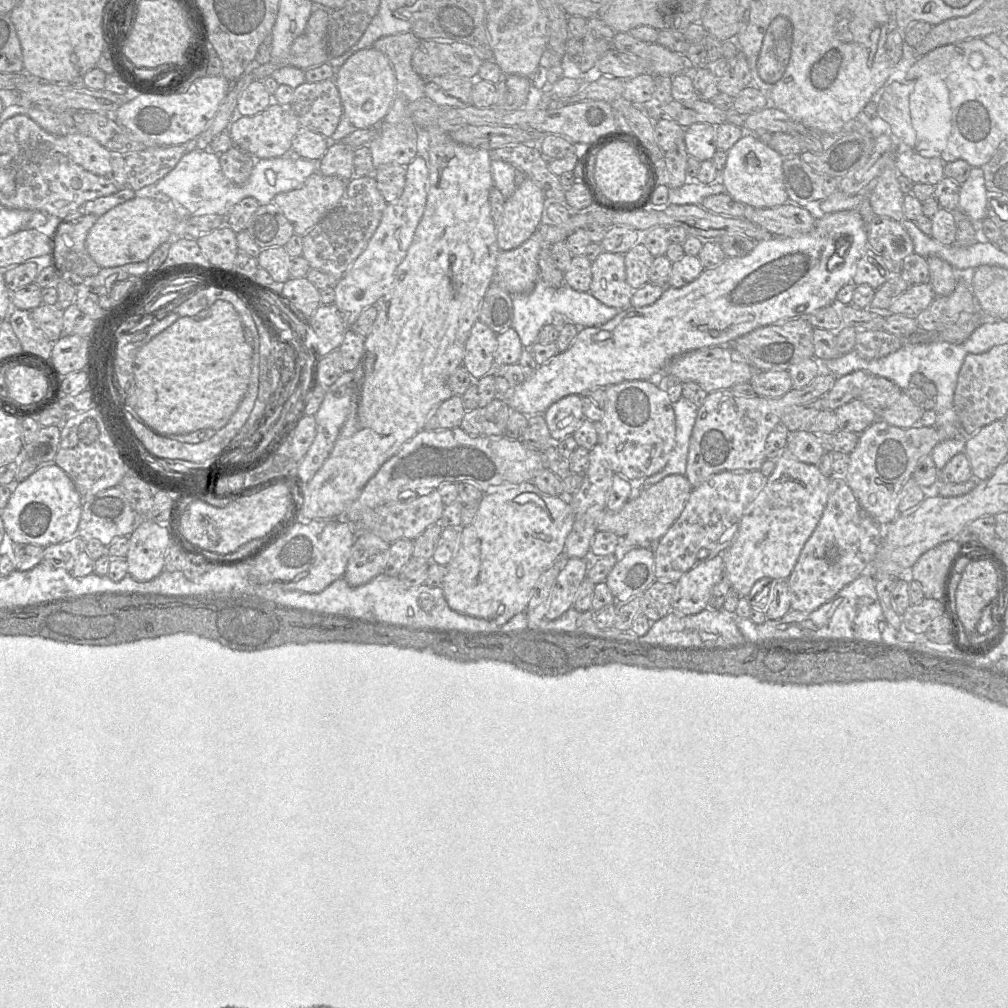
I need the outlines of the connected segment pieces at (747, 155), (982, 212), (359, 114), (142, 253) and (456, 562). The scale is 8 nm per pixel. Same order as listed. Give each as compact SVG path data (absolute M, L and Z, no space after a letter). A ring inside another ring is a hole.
M754 133L745 134L727 151L725 167L720 175L725 191L734 200L753 208L772 208L788 202L788 195L783 180L783 157L763 142Z
M972 168L967 180L960 185L958 209L976 224L987 217L987 190L982 168Z
M369 47L352 54L337 70L334 77L344 114L356 129L377 127L393 102L396 76L389 58Z
M135 197L98 217L87 235L86 248L101 268L147 261L161 244L168 241L178 217L188 216L191 216L189 212L172 200L161 202L148 197Z
M531 481L484 493L473 522L460 527L455 555L447 566L442 588L449 607L462 614L490 620L498 627L525 611L541 575L562 557L573 523L574 512L568 500L543 493Z

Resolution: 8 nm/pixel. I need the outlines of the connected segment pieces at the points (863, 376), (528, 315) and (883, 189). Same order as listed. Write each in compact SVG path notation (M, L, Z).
M862 370L837 377L833 387L823 397L825 399L824 410L836 411L839 407L858 399L870 377L875 376Z
M538 279L534 289L527 294L514 294L513 300L513 321L512 328L519 335L521 344L525 348L530 348L538 342L538 335L542 327L552 323L552 313L563 314L568 322L575 324L578 328L600 326L614 318L621 309L604 305L590 292L576 291L564 284L559 288L554 288Z
M891 160L876 178L876 185L868 197L875 215L902 222L904 219L904 194L897 180L895 160Z

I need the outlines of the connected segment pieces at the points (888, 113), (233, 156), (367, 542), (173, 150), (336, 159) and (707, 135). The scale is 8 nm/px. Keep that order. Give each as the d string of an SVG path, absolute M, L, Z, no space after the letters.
M889 80L881 88L881 96L877 103L877 115L890 125L891 135L911 148L917 144L909 107L909 97L914 84L915 81Z
M233 146L219 155L219 162L224 177L236 186L243 186L250 178L257 159Z
M359 532L344 573L350 586L361 586L384 572L391 544L371 532Z
M186 146L146 147L125 155L128 187L134 191L156 184L186 153Z
M330 142L319 161L319 172L324 176L351 180L354 177L354 150L343 142Z
M695 123L684 131L684 143L689 156L700 162L712 160L716 153L716 126Z

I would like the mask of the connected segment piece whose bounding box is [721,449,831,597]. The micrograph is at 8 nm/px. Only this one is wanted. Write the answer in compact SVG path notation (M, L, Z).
M785 449L776 459L776 466L773 473L767 478L766 483L756 498L747 505L743 511L740 521L739 530L733 543L721 554L724 559L724 577L726 577L731 585L731 589L736 591L741 597L747 597L754 584L762 578L770 578L773 580L787 580L792 573L800 553L817 527L824 508L829 497L830 478L821 473L817 465L810 465L797 460L787 449Z

